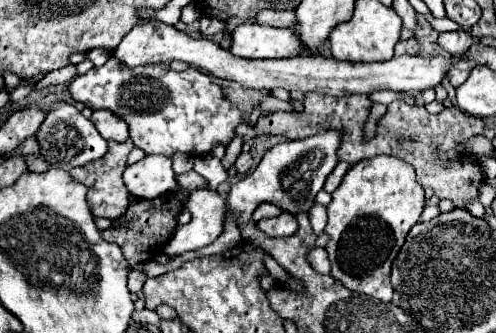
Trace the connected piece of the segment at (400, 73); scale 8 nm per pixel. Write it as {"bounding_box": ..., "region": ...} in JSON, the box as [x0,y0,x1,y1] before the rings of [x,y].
{"bounding_box":[114,19,460,95],"region":[[[140,19],[132,31],[120,41],[114,49],[114,55],[128,67],[148,65],[148,63],[172,63],[172,61],[186,61],[192,67],[202,69],[204,73],[236,81],[242,87],[250,89],[272,89],[282,87],[286,91],[316,91],[324,95],[352,95],[352,93],[372,93],[382,89],[392,91],[424,91],[426,87],[434,87],[446,79],[446,73],[452,65],[460,61],[460,57],[410,57],[400,55],[392,57],[384,63],[342,63],[338,59],[328,59],[322,55],[302,55],[292,59],[242,59],[232,55],[230,51],[222,49],[210,39],[190,39],[186,33],[178,31],[172,25],[166,25],[156,19]]]}

